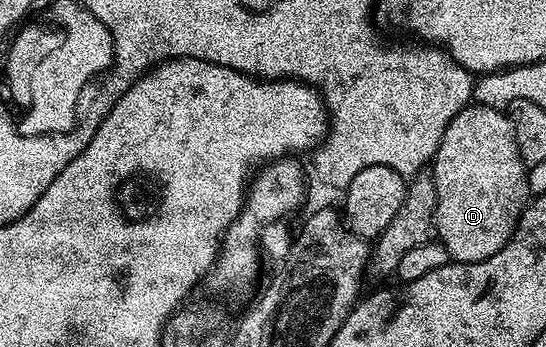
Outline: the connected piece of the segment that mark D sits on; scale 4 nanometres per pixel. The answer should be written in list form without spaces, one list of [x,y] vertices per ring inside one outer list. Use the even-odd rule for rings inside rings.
[[[468,104],[464,110],[457,112],[457,116],[453,116],[453,120],[449,120],[433,159],[433,177],[437,190],[437,238],[445,244],[452,260],[480,262],[497,253],[515,235],[523,207],[529,201],[527,171],[528,167],[521,160],[521,152],[517,152],[517,136],[513,136],[511,119],[502,109]]]

